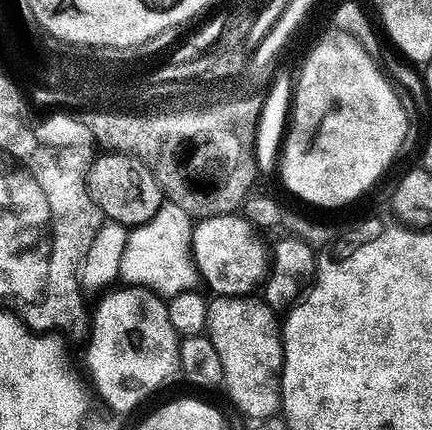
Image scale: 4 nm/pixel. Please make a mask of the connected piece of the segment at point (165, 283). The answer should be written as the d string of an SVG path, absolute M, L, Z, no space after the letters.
M164 200L162 207L145 223L134 226L128 232L125 255L121 255L120 278L128 285L150 289L152 293L169 299L178 293L195 289L201 278L195 269L191 254L193 218L177 203Z

